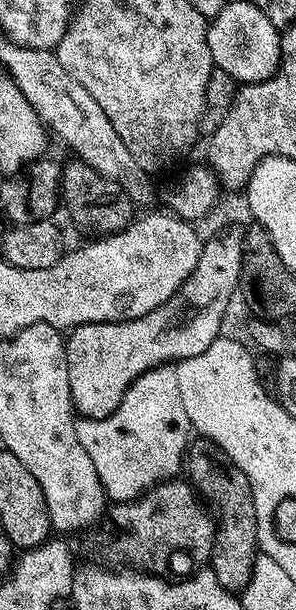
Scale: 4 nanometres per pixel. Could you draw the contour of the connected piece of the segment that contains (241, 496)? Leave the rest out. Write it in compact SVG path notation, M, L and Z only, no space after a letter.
M202 437L190 440L185 456L185 475L191 486L209 504L217 520L209 569L227 591L242 592L250 583L255 560L260 554L257 541L257 517L253 509L253 493L249 485L249 477L245 477L245 473L241 473L241 469L235 467L225 452Z

